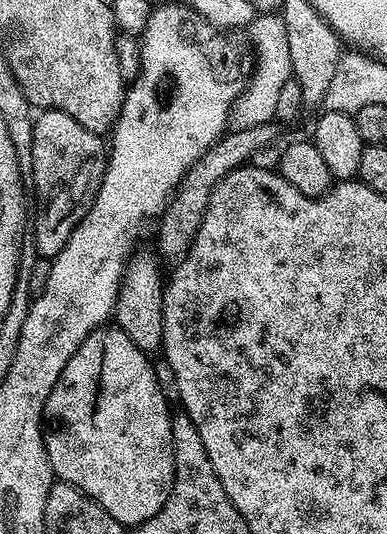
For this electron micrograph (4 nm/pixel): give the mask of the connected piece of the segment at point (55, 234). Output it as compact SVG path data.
M42 109L33 117L31 159L35 171L32 196L37 197L37 218L31 221L31 236L40 256L56 257L67 243L71 231L91 207L105 174L107 145L102 134L87 131L75 123L67 111Z

